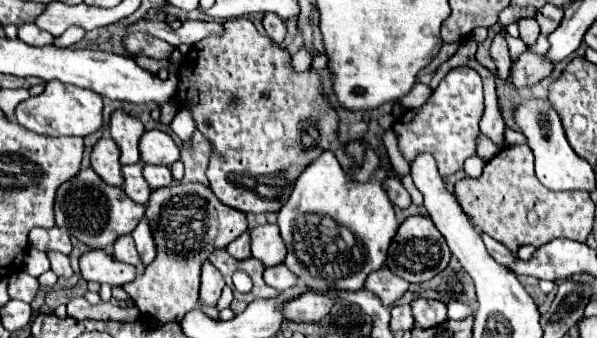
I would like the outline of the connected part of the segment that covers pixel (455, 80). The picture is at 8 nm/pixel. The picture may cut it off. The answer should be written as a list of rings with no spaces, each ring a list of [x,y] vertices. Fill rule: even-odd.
[[[458,66],[450,70],[434,94],[422,108],[406,110],[402,120],[396,120],[392,130],[398,136],[398,146],[406,160],[414,160],[414,156],[422,152],[430,152],[436,158],[440,176],[450,176],[462,170],[464,160],[474,156],[474,140],[480,132],[478,122],[484,112],[484,96],[482,96],[482,78],[476,70],[468,66]]]

